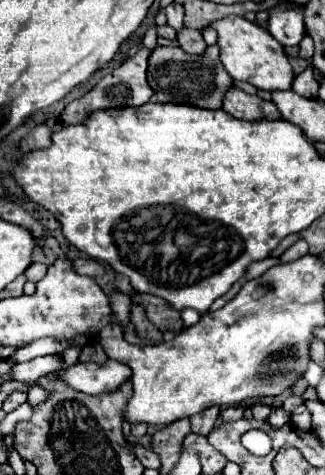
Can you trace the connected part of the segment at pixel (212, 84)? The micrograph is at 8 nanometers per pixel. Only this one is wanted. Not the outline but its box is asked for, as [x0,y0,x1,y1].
[148,48,232,108]

